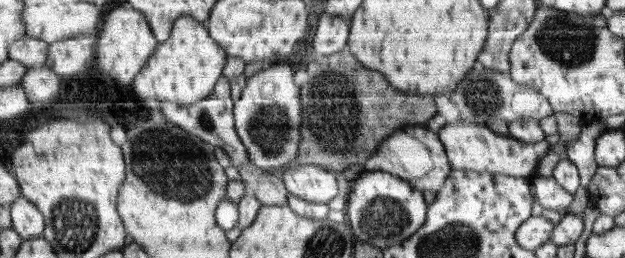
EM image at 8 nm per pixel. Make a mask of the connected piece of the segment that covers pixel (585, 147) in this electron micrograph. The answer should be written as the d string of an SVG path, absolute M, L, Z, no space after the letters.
M602 120L583 126L583 133L577 141L567 145L568 158L577 165L580 171L582 186L588 188L596 175L598 163L596 162L595 149L597 139L607 130Z

